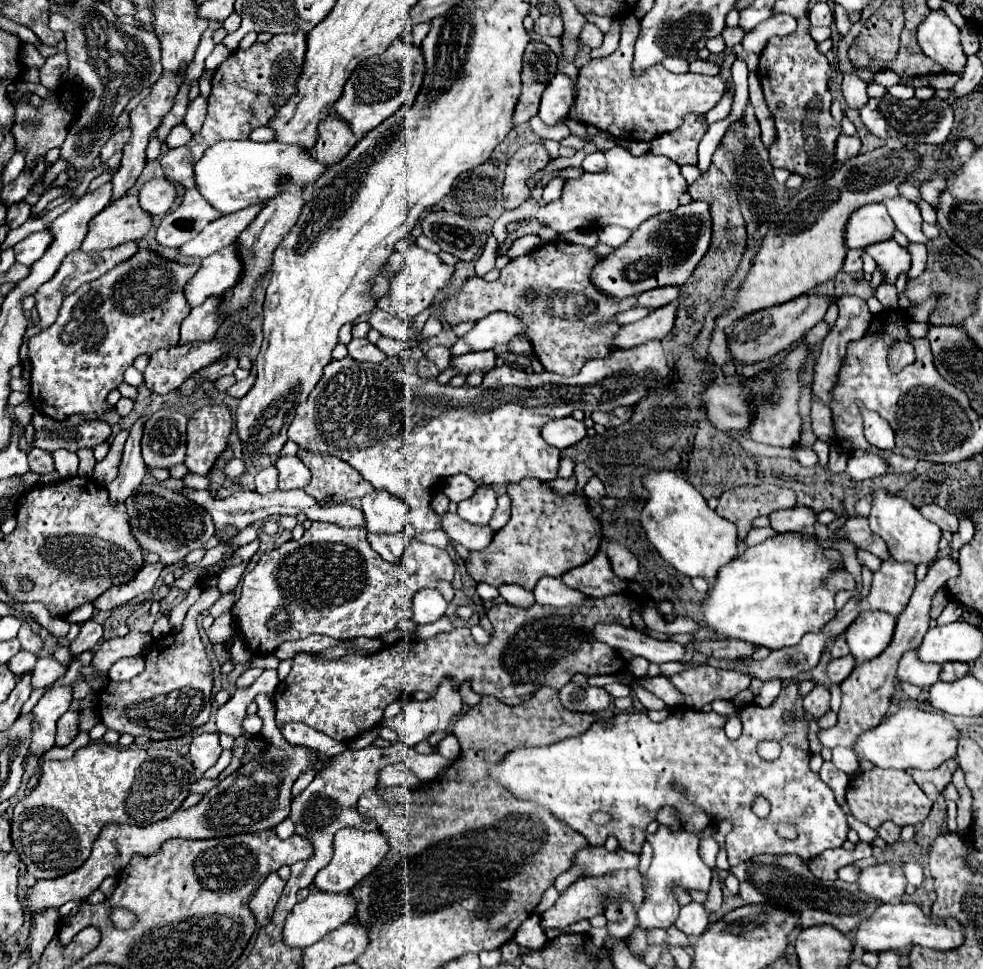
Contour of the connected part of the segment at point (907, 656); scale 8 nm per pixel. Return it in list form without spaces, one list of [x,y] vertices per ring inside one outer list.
[[[912,649],[912,651],[906,651],[902,655],[902,659],[900,659],[898,679],[900,681],[908,681],[912,685],[920,685],[922,689],[928,689],[930,683],[938,681],[940,671],[942,671],[942,665],[920,661],[916,649]]]

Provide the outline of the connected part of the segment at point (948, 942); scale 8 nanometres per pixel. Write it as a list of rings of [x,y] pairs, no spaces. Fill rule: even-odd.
[[[886,903],[876,909],[876,913],[864,921],[852,935],[854,943],[866,951],[902,951],[912,945],[930,947],[936,951],[950,951],[964,943],[964,927],[956,919],[934,919],[926,915],[916,903]]]

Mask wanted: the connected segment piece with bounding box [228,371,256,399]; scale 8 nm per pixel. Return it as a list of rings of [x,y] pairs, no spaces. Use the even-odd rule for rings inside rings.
[[[252,371],[248,379],[244,379],[244,381],[236,381],[236,383],[234,383],[234,385],[228,389],[228,395],[236,397],[236,399],[242,399],[242,397],[244,397],[244,395],[250,391],[250,387],[254,385],[254,381],[256,381],[256,373]]]

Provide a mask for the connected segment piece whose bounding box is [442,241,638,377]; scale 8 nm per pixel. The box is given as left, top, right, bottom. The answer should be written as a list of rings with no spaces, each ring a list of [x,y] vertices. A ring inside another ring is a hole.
[[[568,241],[546,243],[528,255],[512,259],[494,283],[488,283],[482,277],[468,279],[460,293],[450,295],[450,299],[444,301],[442,319],[458,325],[462,321],[480,321],[492,311],[514,313],[528,325],[532,351],[544,369],[564,377],[576,375],[586,361],[604,359],[614,351],[616,345],[612,343],[612,337],[616,337],[622,325],[614,323],[612,317],[638,305],[636,297],[616,299],[594,287],[590,271],[600,259],[602,257],[594,249],[582,245]],[[528,287],[540,291],[540,299],[536,299],[532,307],[522,299],[522,293],[528,291]]]

